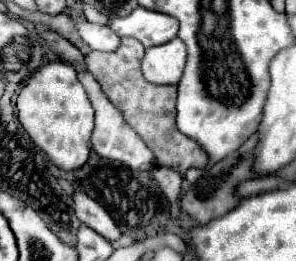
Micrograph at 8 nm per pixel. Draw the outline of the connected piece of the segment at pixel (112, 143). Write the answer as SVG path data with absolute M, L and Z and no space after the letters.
M76 67L76 73L78 73L78 79L80 83L84 85L86 93L88 93L88 99L96 111L96 119L94 119L94 131L92 131L92 149L100 155L100 157L106 157L106 159L114 159L114 161L120 161L124 163L126 167L130 169L140 169L140 171L150 171L156 167L156 157L152 155L152 151L146 147L146 143L128 127L128 123L124 123L120 111L106 99L104 91L100 89L98 81L94 79L94 75L90 71L80 71L80 67Z

